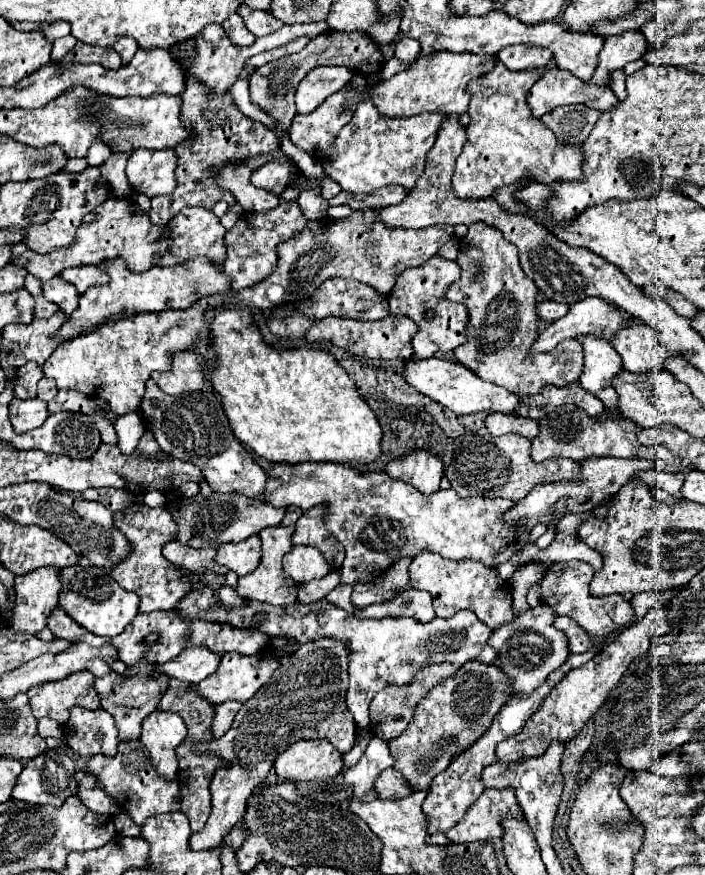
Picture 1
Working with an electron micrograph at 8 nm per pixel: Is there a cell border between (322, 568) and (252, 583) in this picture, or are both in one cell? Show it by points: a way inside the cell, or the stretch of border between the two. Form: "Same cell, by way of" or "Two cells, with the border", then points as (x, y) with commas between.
Two cells, with the border (295, 546), (283, 558), (283, 568), (285, 568), (285, 572), (294, 580), (294, 582), (297, 585), (299, 585)

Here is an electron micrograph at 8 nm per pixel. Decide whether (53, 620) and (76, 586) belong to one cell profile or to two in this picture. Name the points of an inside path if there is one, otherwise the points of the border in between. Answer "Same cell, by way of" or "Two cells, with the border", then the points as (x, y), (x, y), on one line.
Two cells, with the border (59, 606), (78, 625), (87, 629), (90, 633), (94, 633), (94, 635), (107, 637), (109, 640)

